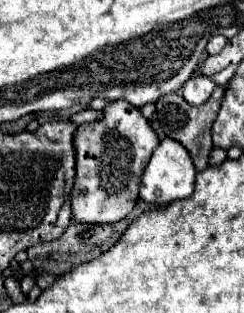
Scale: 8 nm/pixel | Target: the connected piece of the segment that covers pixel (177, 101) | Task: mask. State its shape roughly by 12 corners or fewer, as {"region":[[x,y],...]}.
{"region":[[224,89],[202,107],[176,93],[156,101],[160,127],[188,149],[196,171],[208,167],[212,123]]}

